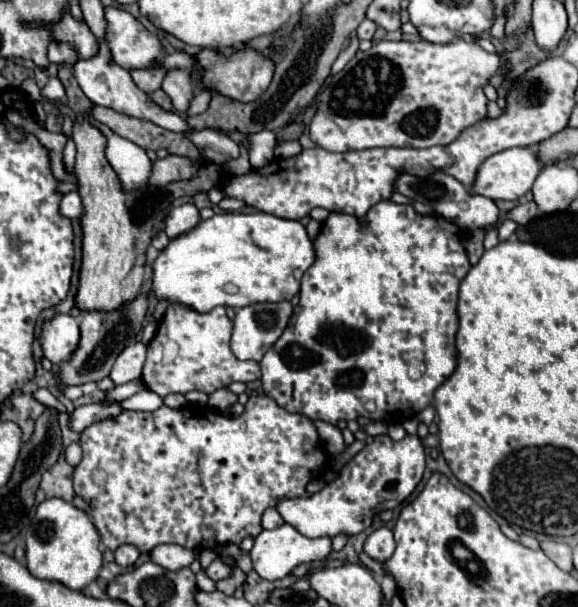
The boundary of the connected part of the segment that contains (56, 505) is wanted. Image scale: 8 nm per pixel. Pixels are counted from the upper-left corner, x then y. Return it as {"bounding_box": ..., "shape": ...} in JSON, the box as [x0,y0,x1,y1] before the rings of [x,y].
{"bounding_box":[25,497,103,591],"shape":[[[57,497],[47,499],[37,507],[37,515],[31,523],[31,529],[25,535],[27,569],[37,579],[61,581],[73,591],[83,591],[99,577],[103,565],[103,553],[99,545],[99,533],[85,511]]]}

